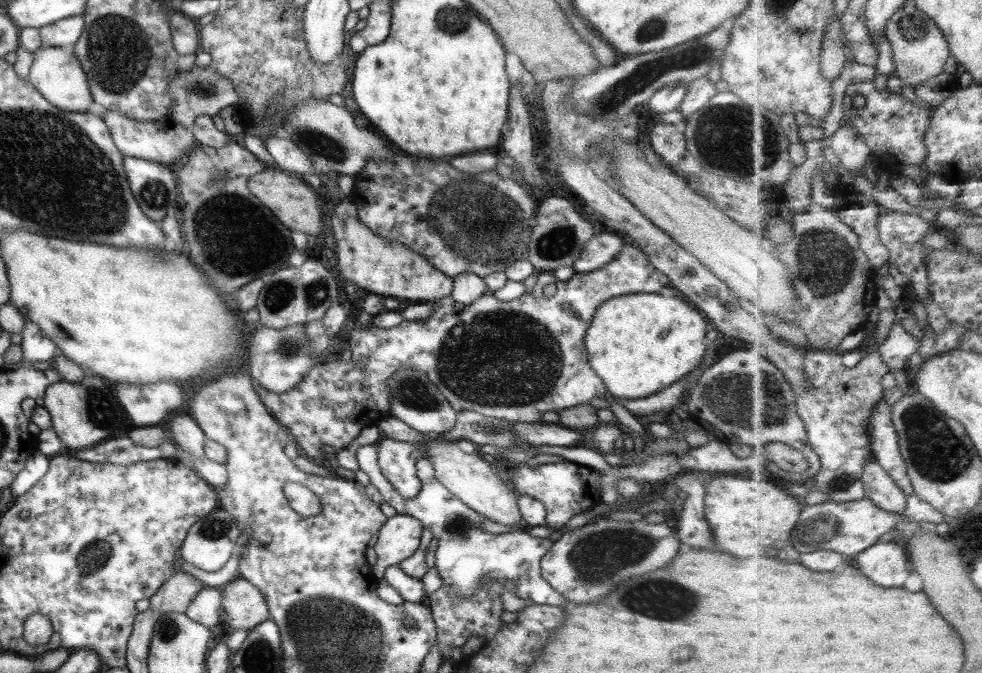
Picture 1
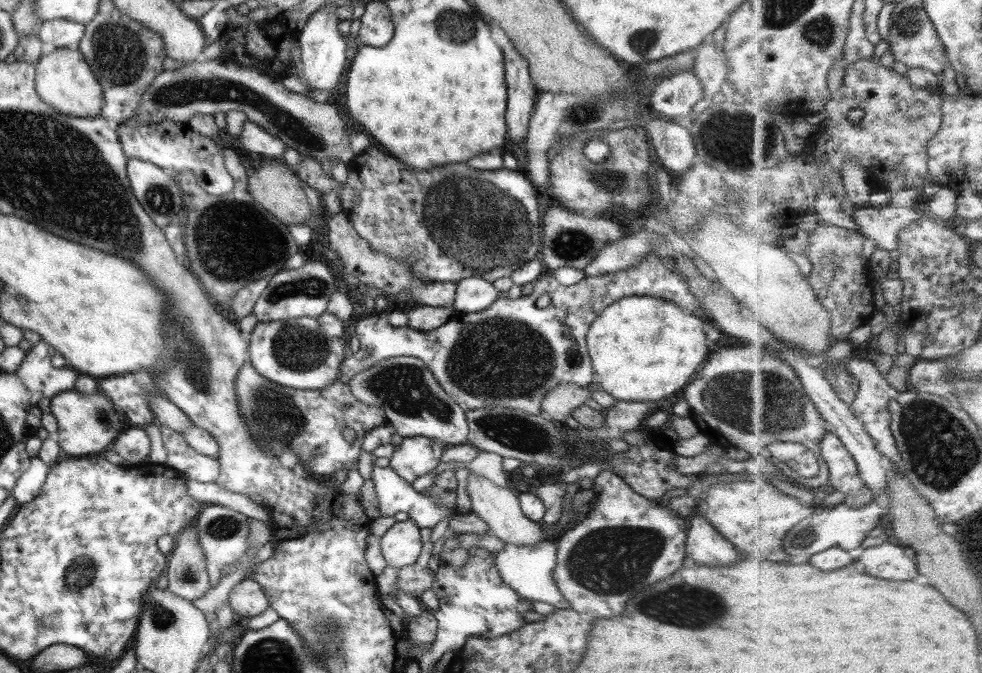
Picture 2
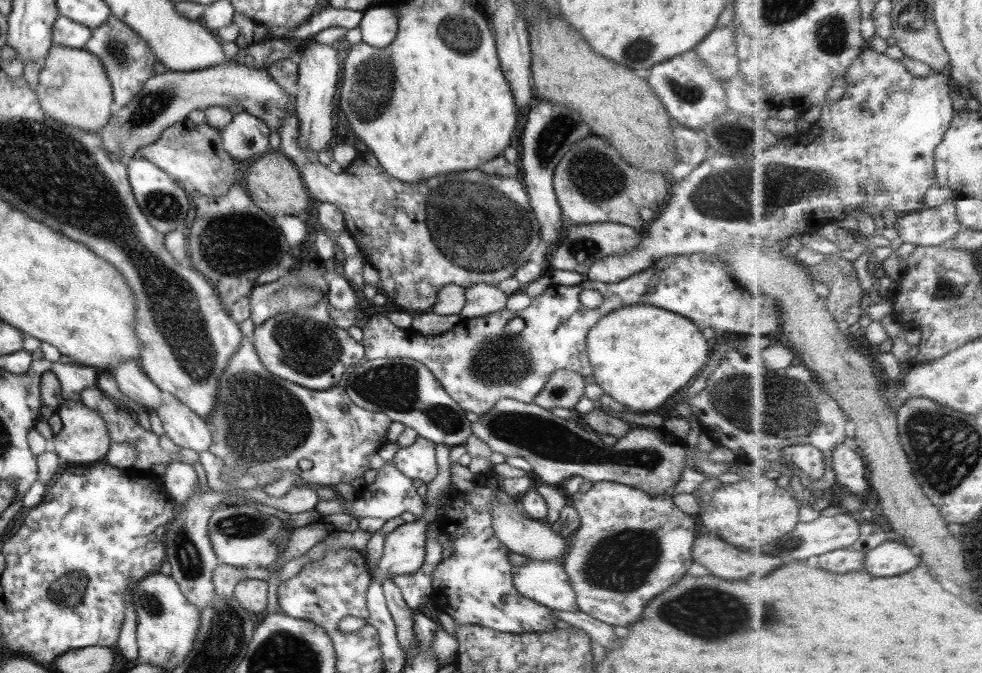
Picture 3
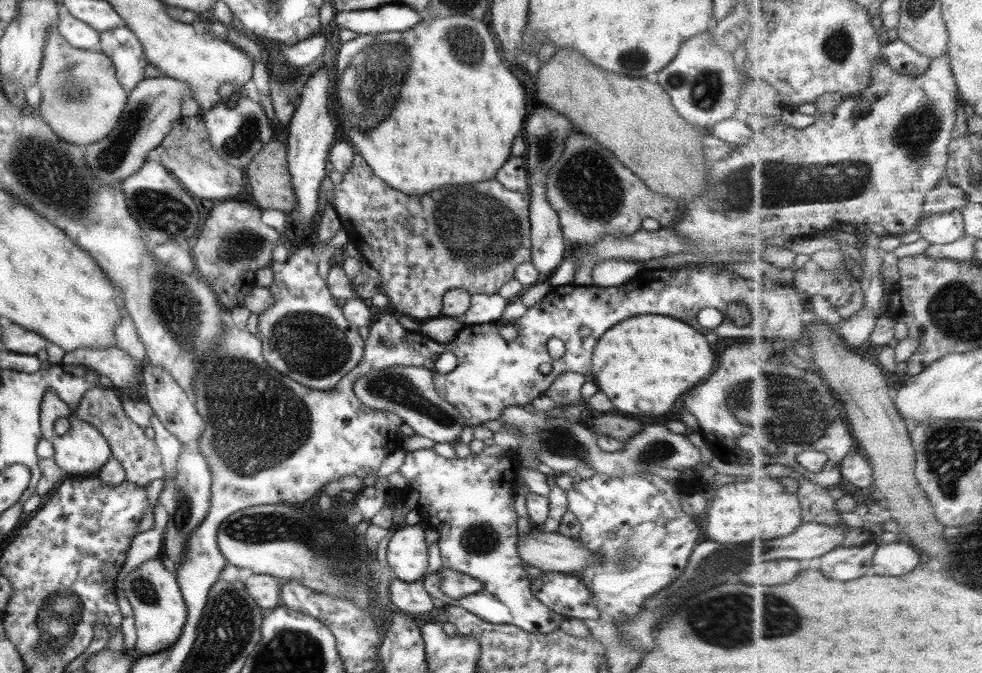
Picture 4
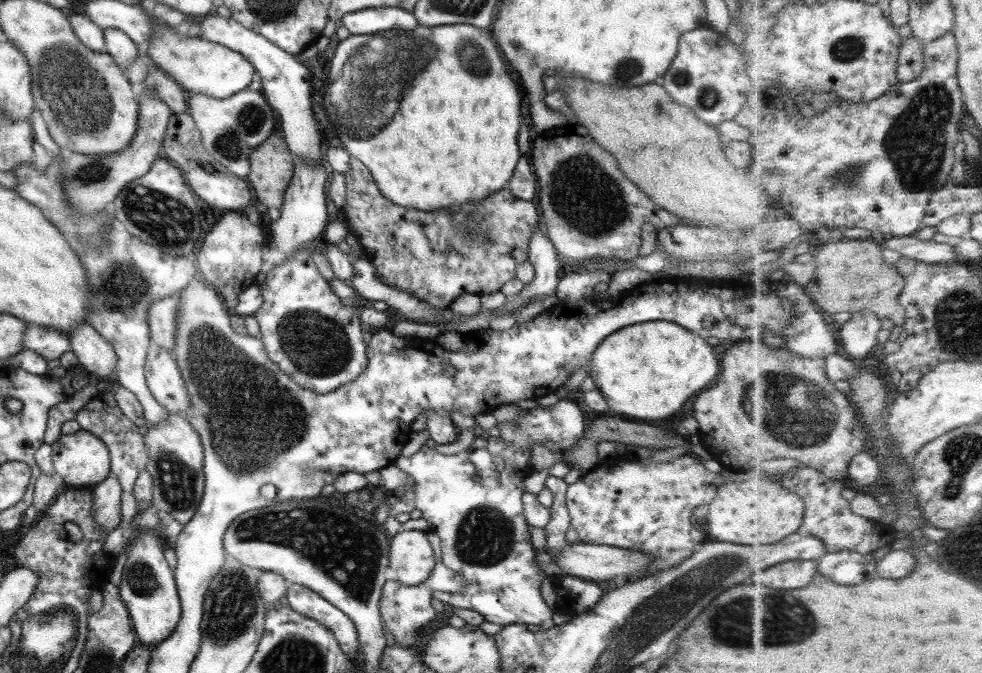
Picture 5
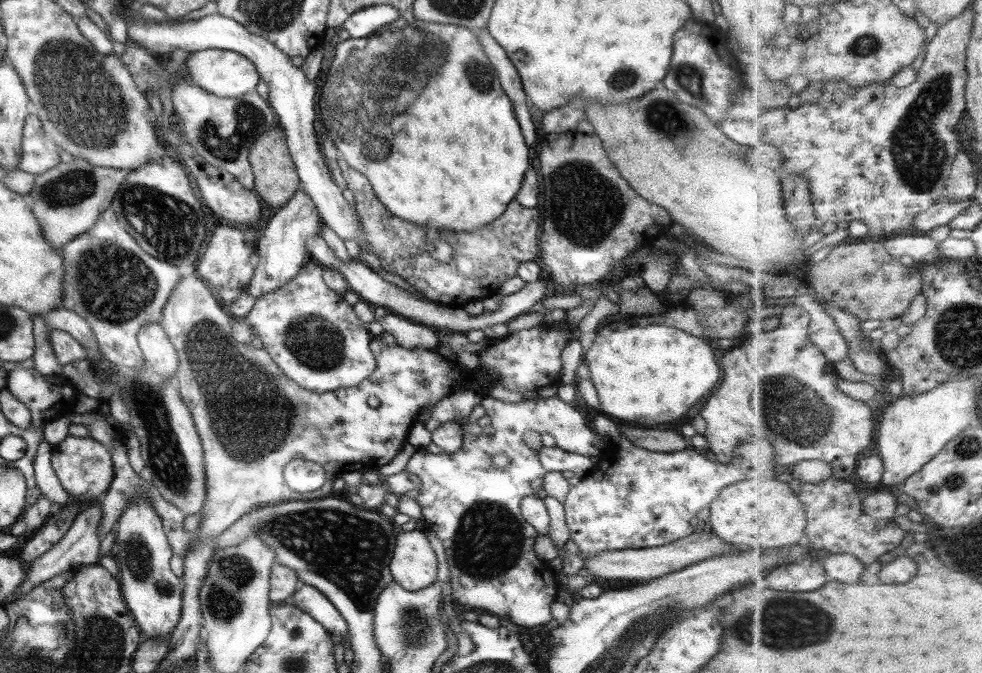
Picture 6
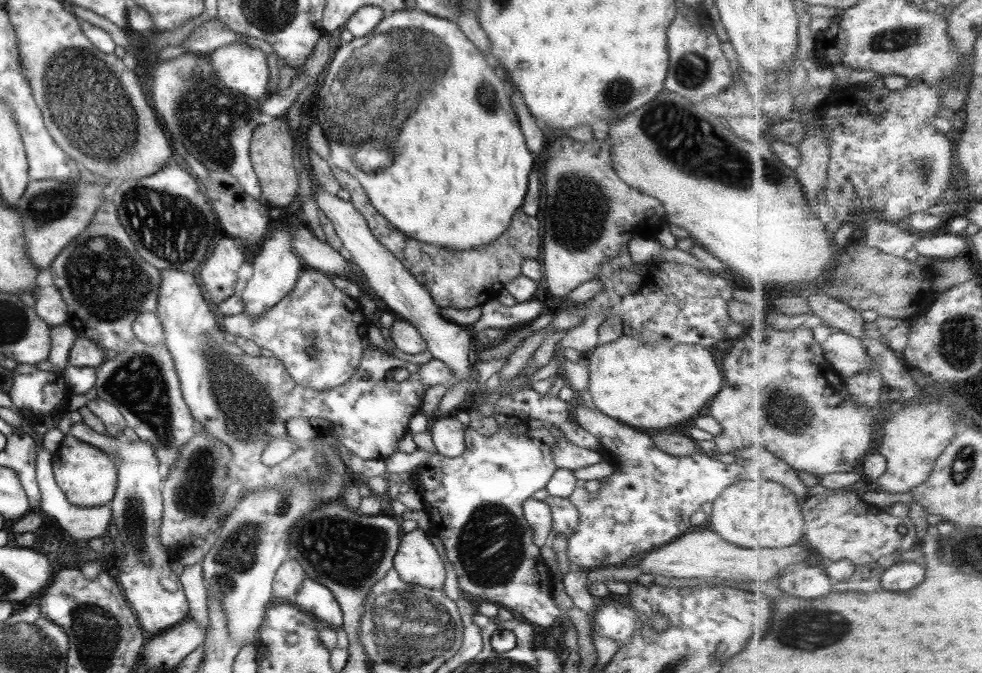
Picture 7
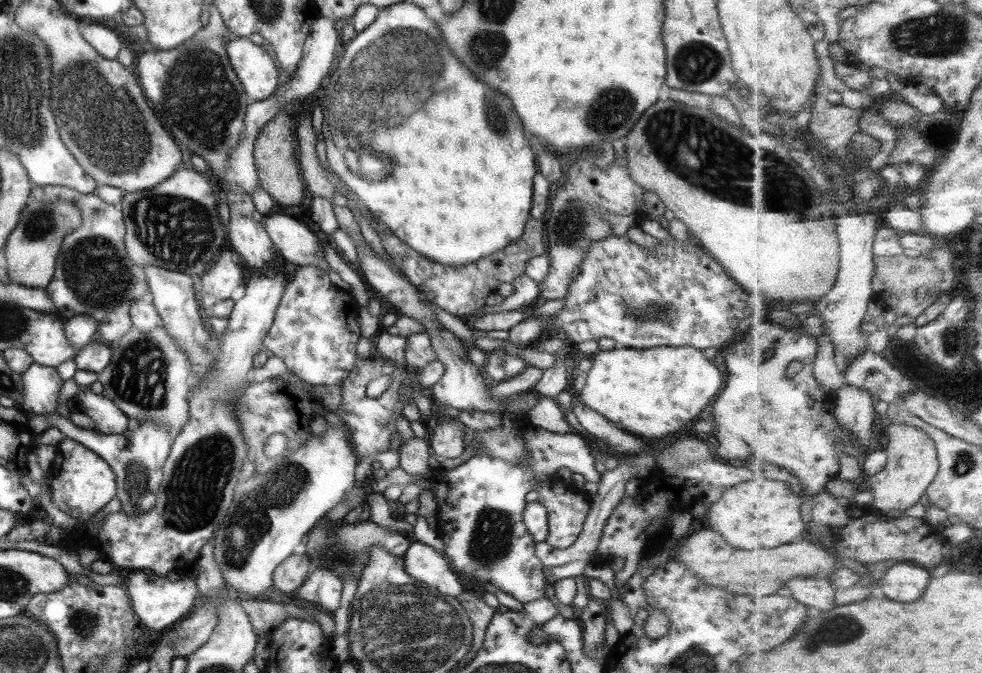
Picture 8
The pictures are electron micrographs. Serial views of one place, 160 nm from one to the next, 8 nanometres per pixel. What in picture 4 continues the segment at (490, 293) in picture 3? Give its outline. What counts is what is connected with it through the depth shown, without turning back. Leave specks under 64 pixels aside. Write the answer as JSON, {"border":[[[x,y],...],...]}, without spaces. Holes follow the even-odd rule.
{"border":[[[499,293],[495,294],[470,294],[470,303],[462,314],[461,321],[465,325],[478,325],[500,320],[507,300]]]}

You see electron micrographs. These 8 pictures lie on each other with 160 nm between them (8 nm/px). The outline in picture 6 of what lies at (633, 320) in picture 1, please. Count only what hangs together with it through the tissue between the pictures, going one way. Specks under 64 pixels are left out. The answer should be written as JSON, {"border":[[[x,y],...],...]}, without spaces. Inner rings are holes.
{"border":[[[669,324],[631,325],[622,330],[617,328],[615,330],[609,330],[607,328],[597,329],[594,341],[583,355],[583,362],[587,365],[587,370],[589,370],[590,374],[589,380],[591,384],[594,384],[599,398],[599,406],[601,406],[601,410],[603,410],[605,414],[609,414],[609,416],[613,416],[613,418],[619,418],[619,420],[623,420],[623,422],[631,422],[631,414],[633,414],[635,424],[643,424],[643,422],[647,424],[647,420],[653,424],[653,422],[671,422],[671,420],[681,418],[681,414],[685,414],[685,412],[689,410],[689,406],[693,406],[693,404],[700,398],[703,398],[703,396],[711,394],[721,378],[717,361],[718,356],[715,356],[715,354],[719,354],[719,352],[713,352],[713,350],[709,348],[709,344],[703,342],[701,337],[685,334],[681,329],[676,329]]]}

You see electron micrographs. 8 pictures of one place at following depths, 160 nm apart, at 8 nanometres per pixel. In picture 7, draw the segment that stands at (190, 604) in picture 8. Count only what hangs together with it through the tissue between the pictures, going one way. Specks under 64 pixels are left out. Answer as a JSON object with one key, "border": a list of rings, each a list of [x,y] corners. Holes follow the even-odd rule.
{"border":[[[83,422],[71,423],[68,434],[101,449],[116,466],[116,487],[109,506],[112,524],[124,550],[117,580],[141,631],[160,635],[161,630],[166,632],[185,621],[189,608],[178,576],[169,569],[169,552],[160,543],[163,478],[154,452],[142,440],[129,441],[97,434]]]}

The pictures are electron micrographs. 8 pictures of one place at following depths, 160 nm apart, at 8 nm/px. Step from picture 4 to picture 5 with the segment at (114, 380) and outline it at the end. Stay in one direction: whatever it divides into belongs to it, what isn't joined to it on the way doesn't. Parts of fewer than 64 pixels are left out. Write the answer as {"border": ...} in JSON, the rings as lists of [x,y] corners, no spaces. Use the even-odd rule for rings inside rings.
{"border":[[[86,323],[74,326],[69,334],[70,350],[87,374],[107,376],[116,370],[117,357],[113,347]]]}

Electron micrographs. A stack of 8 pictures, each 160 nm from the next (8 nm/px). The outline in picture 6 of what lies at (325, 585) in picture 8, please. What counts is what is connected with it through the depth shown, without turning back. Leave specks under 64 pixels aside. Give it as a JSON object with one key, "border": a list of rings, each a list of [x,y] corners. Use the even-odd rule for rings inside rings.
{"border":[[[299,583],[297,592],[293,592],[293,606],[311,616],[329,634],[333,642],[346,643],[347,626],[339,612],[329,603],[323,594],[308,584]]]}

